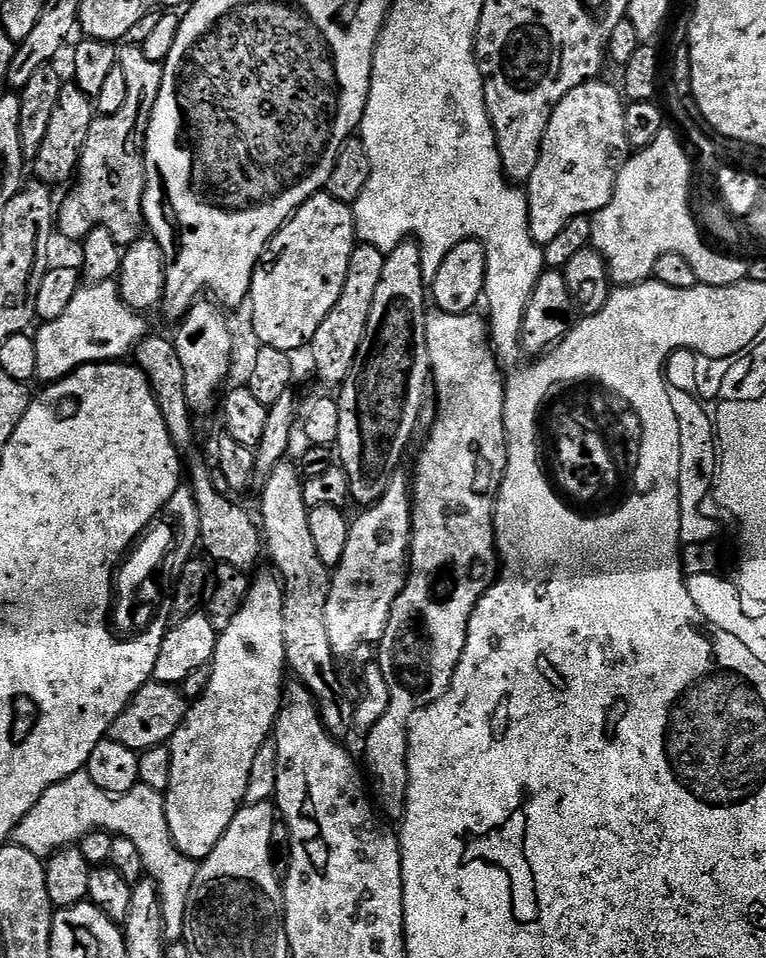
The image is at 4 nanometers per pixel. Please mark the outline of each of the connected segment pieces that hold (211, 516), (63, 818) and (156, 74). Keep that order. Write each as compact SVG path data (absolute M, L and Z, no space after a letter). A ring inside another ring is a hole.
M200 456L194 457L189 464L187 461L186 480L191 487L192 497L198 510L199 543L202 548L205 548L213 556L213 561L216 564L234 566L242 573L251 573L251 568L260 558L260 548L262 552L262 532L254 519L253 513L251 516L242 505L235 504L232 501L235 499L231 495L221 491L214 479L213 469L211 472L208 469L207 462ZM212 476L214 481L212 481ZM215 483L218 489L216 489Z
M87 770L75 772L70 774L70 778L50 786L50 790L38 798L30 814L26 814L26 818L22 818L13 830L11 843L22 850L30 850L30 854L47 858L97 830L111 832L113 837L130 838L130 842L134 842L138 854L142 854L147 879L155 882L160 895L165 941L183 941L186 902L190 898L190 886L194 886L198 864L178 850L170 834L164 792L140 782L128 793L116 795L96 786Z
M124 46L118 52L118 66L122 74L126 74L126 102L118 114L97 115L93 119L86 146L80 155L78 175L67 189L68 197L61 204L59 201L54 216L55 227L68 240L80 242L86 234L90 234L90 230L108 228L114 242L127 246L141 239L146 228L141 140L148 129L150 114L162 86L164 65L146 58L140 46Z

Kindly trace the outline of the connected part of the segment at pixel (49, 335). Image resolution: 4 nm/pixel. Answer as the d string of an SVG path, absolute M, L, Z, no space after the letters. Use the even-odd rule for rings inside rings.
M106 280L97 284L88 282L74 294L66 314L62 318L41 323L35 329L34 339L38 352L36 380L55 382L63 380L83 364L116 362L133 351L134 345L143 340L145 317L135 312L120 296L116 280Z

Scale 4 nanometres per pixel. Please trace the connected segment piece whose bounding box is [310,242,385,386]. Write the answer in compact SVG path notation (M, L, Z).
M363 242L357 243L356 249L350 254L350 266L342 294L338 294L338 302L334 302L330 314L326 314L322 326L318 326L310 345L316 376L324 384L343 384L354 366L358 346L362 346L362 338L366 334L370 306L374 306L374 293L378 291L378 282L382 278L384 258L385 253Z

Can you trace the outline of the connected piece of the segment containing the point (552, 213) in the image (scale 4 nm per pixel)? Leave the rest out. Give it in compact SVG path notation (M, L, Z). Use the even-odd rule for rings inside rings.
M599 79L586 82L552 111L550 126L546 126L546 134L540 143L540 157L538 166L534 166L534 174L526 182L526 195L528 197L528 229L532 241L538 245L549 244L555 236L562 231L562 226L579 216L591 217L601 212L610 202L612 191L622 165L628 161L630 149L626 142L626 118L624 109L626 101L621 89L612 84L600 84Z

